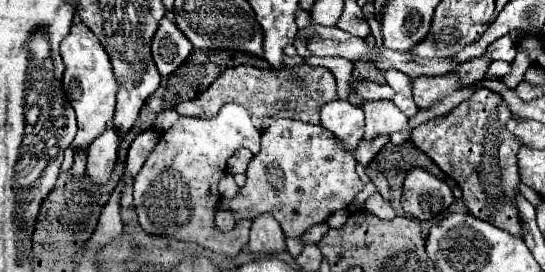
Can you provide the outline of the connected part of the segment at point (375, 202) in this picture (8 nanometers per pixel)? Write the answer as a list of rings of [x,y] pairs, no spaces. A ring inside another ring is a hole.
[[[374,192],[366,202],[364,202],[364,208],[368,210],[368,212],[372,212],[374,216],[378,216],[380,220],[392,220],[396,214],[394,214],[394,210],[392,210],[392,206],[390,206],[390,202],[386,202],[378,192]]]

